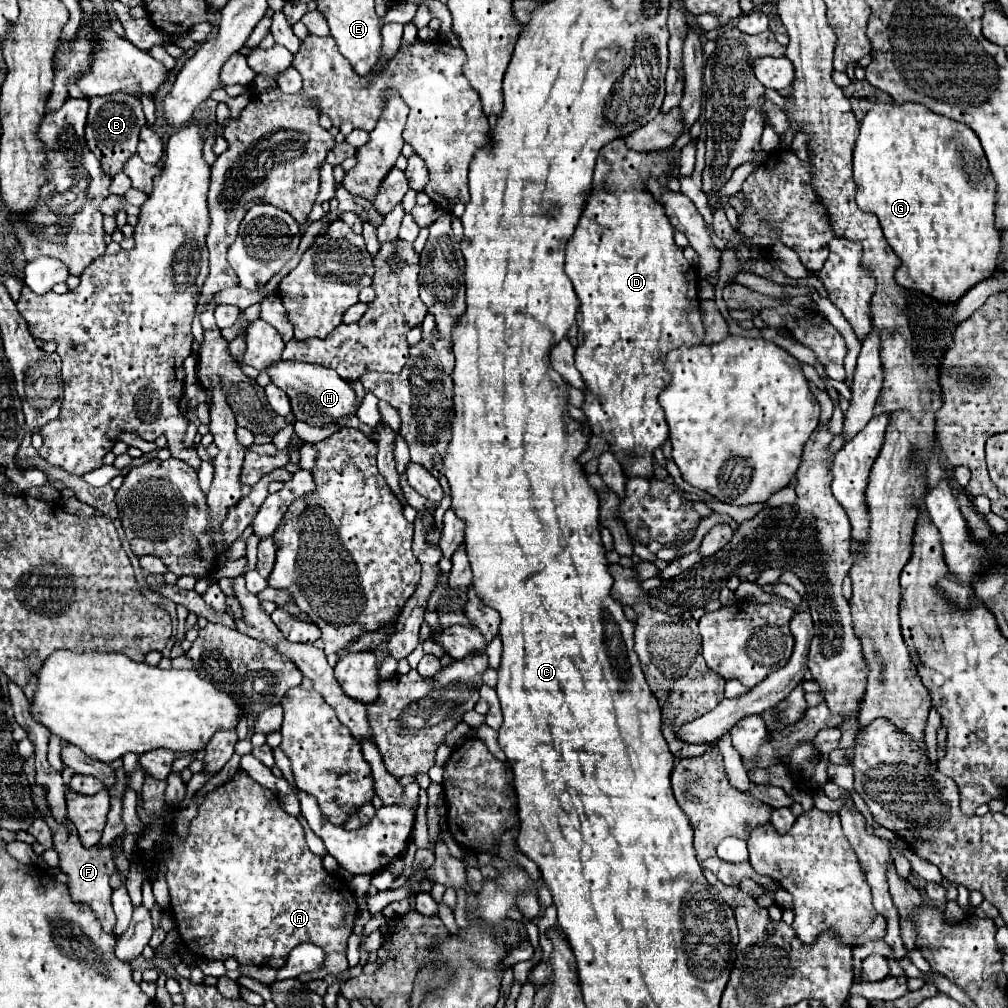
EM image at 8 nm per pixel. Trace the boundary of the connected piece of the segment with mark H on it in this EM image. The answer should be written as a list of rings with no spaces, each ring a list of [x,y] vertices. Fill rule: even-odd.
[[[276,362],[266,370],[272,378],[272,382],[282,388],[292,404],[292,414],[296,420],[302,420],[310,426],[334,426],[338,424],[338,420],[354,416],[358,410],[358,398],[356,392],[352,390],[352,386],[342,380],[336,372],[332,372],[330,368],[320,368],[316,364],[308,364],[308,362]]]

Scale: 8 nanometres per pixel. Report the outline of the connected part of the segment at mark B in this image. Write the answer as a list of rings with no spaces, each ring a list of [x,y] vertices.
[[[126,94],[116,98],[100,96],[90,100],[88,122],[86,122],[86,144],[102,162],[102,168],[106,174],[114,176],[118,170],[122,170],[124,162],[136,152],[138,132],[142,126],[146,126],[146,118],[142,112],[142,104],[136,96],[134,98]]]

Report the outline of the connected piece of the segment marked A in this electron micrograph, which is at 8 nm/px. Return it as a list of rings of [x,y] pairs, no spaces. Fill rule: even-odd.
[[[246,772],[238,774],[238,782],[236,778],[218,786],[214,792],[210,792],[204,800],[202,806],[198,806],[198,816],[190,822],[188,826],[188,836],[180,838],[176,834],[176,814],[168,808],[166,800],[164,800],[164,790],[166,790],[166,780],[154,780],[152,776],[146,776],[144,786],[142,786],[142,800],[144,800],[144,812],[146,814],[154,814],[152,822],[144,826],[144,832],[140,838],[136,838],[136,850],[142,850],[146,858],[160,858],[166,864],[166,882],[168,882],[168,890],[170,890],[170,908],[174,914],[174,922],[178,928],[178,934],[182,938],[182,942],[196,954],[196,956],[204,956],[208,960],[226,960],[226,958],[236,958],[238,964],[242,966],[272,966],[272,968],[282,968],[282,964],[286,964],[288,954],[292,952],[292,948],[296,948],[302,942],[312,942],[320,948],[324,948],[324,952],[342,952],[346,950],[346,940],[352,934],[354,928],[354,918],[358,914],[358,904],[356,904],[356,896],[354,892],[350,892],[350,888],[344,884],[344,880],[340,880],[338,876],[332,876],[324,870],[322,866],[322,858],[312,854],[306,840],[304,840],[304,828],[300,826],[300,822],[286,814],[278,802],[278,796],[274,796],[274,792],[270,792],[268,788],[260,786],[258,782],[254,782]]]

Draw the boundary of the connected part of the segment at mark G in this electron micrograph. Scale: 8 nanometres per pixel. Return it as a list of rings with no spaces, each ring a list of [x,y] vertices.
[[[876,102],[872,110],[866,112],[864,120],[860,122],[860,134],[854,146],[854,180],[856,180],[856,202],[862,210],[870,210],[878,216],[884,238],[888,240],[890,248],[894,250],[894,254],[902,260],[900,268],[896,270],[896,282],[904,288],[914,288],[920,290],[940,302],[956,302],[960,300],[962,294],[966,294],[974,284],[978,284],[982,278],[990,278],[992,272],[996,270],[996,258],[1000,252],[1000,232],[994,228],[994,190],[996,190],[996,182],[990,174],[984,150],[980,146],[978,136],[974,134],[972,128],[968,128],[966,124],[960,124],[956,120],[950,120],[946,116],[940,116],[936,112],[930,112],[928,108],[924,108],[918,102],[906,102],[906,104],[898,104],[898,102]]]

